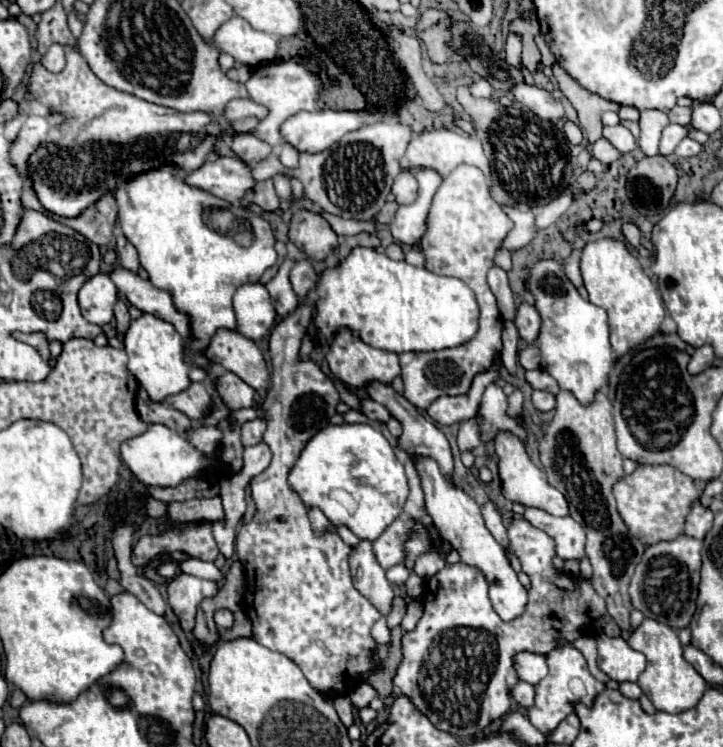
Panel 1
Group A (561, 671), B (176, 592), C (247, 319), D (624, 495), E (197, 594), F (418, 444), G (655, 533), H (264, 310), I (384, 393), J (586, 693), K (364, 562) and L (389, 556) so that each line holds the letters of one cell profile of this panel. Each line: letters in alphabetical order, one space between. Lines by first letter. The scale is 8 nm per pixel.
A J
B E
C H
D G
F I
K
L

